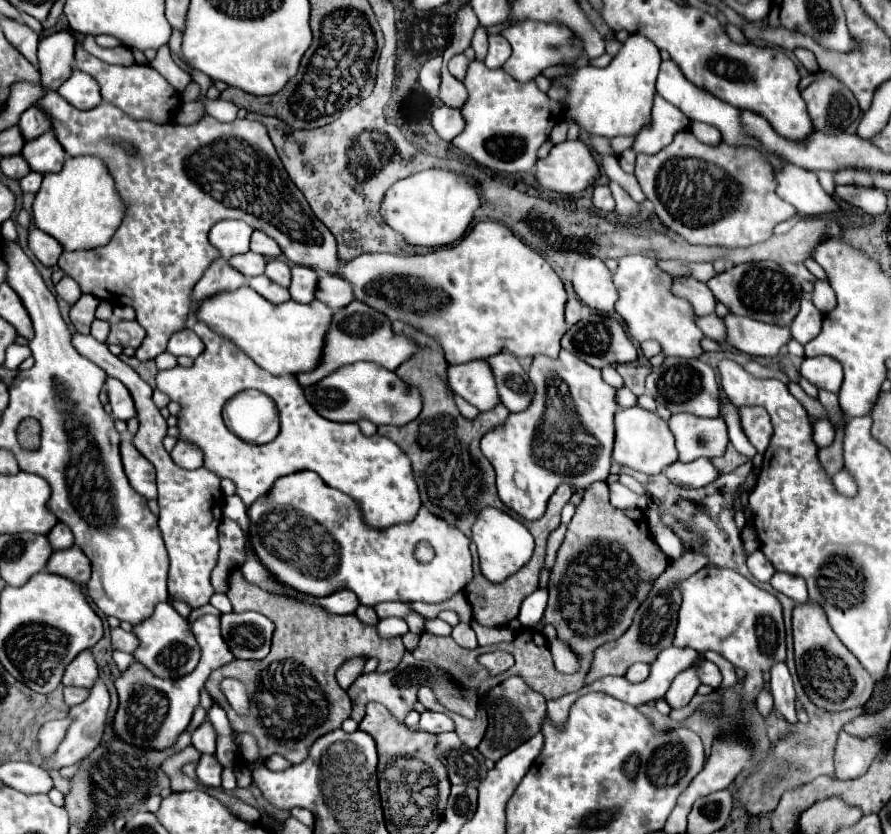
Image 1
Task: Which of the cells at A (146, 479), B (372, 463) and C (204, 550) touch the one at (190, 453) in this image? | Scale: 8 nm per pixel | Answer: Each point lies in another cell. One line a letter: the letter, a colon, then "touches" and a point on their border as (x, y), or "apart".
A: apart
B: touches (196, 445)
C: touches (181, 465)

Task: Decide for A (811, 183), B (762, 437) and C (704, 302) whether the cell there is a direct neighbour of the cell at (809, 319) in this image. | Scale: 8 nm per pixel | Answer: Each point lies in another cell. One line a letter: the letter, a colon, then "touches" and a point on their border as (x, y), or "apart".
A: apart
B: apart
C: apart

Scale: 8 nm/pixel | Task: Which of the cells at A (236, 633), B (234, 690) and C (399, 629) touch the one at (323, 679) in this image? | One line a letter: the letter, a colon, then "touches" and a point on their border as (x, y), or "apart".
A: touches (271, 637)
B: touches (229, 703)
C: touches (385, 637)

